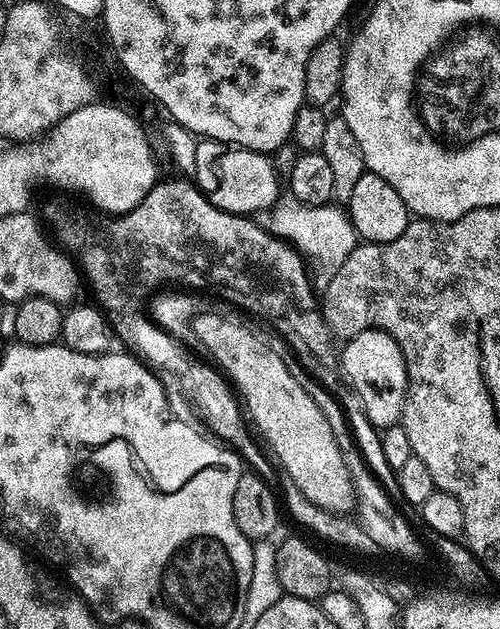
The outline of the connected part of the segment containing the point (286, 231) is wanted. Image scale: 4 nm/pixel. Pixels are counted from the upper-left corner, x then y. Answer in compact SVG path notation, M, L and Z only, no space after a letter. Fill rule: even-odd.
M293 198L278 201L269 211L267 229L297 248L311 262L311 281L315 291L321 292L328 288L336 276L338 269L344 266L344 261L358 243L358 235L350 221L349 213L340 206L308 205Z

